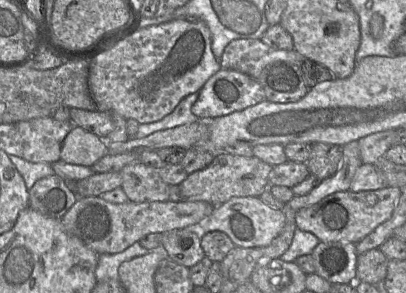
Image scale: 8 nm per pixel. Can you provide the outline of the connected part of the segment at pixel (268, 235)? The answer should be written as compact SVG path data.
M233 197L223 204L215 206L211 215L203 218L196 229L205 234L211 231L221 231L227 234L235 246L243 248L262 247L269 245L282 231L286 224L283 210L277 210L260 197Z

